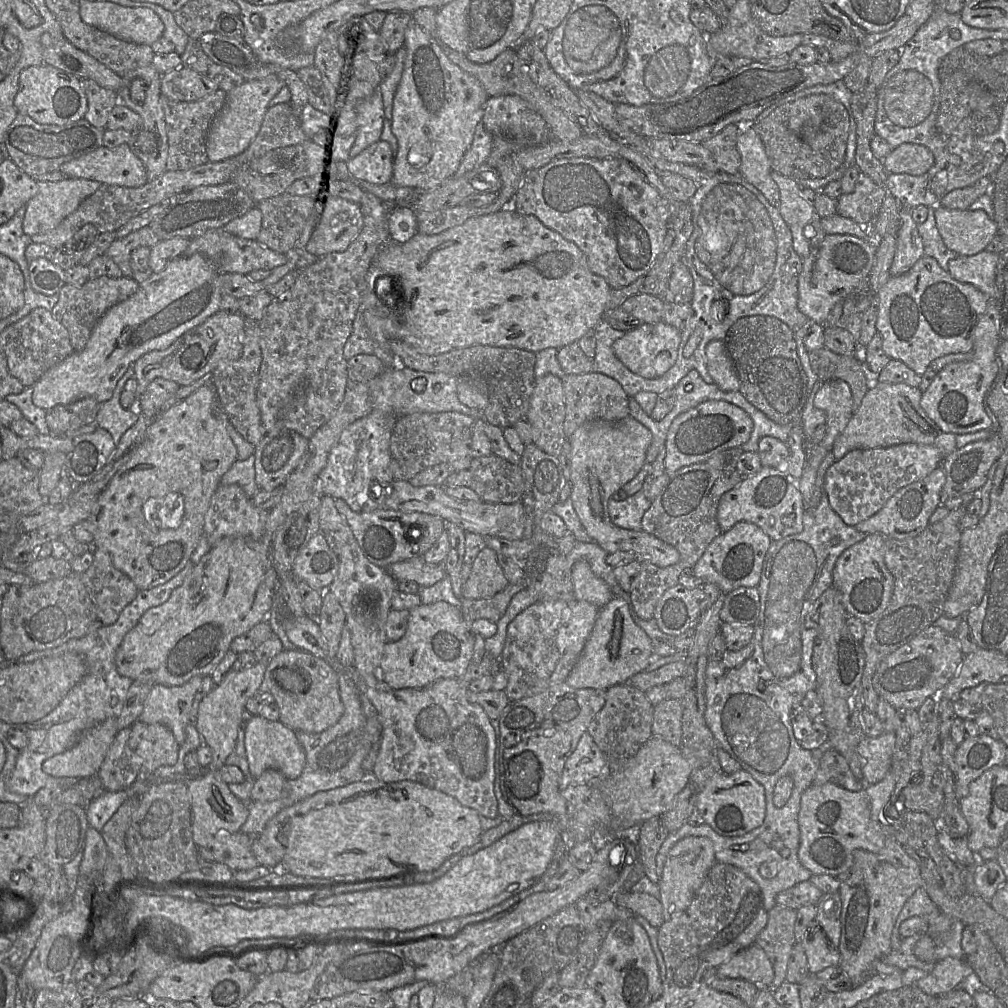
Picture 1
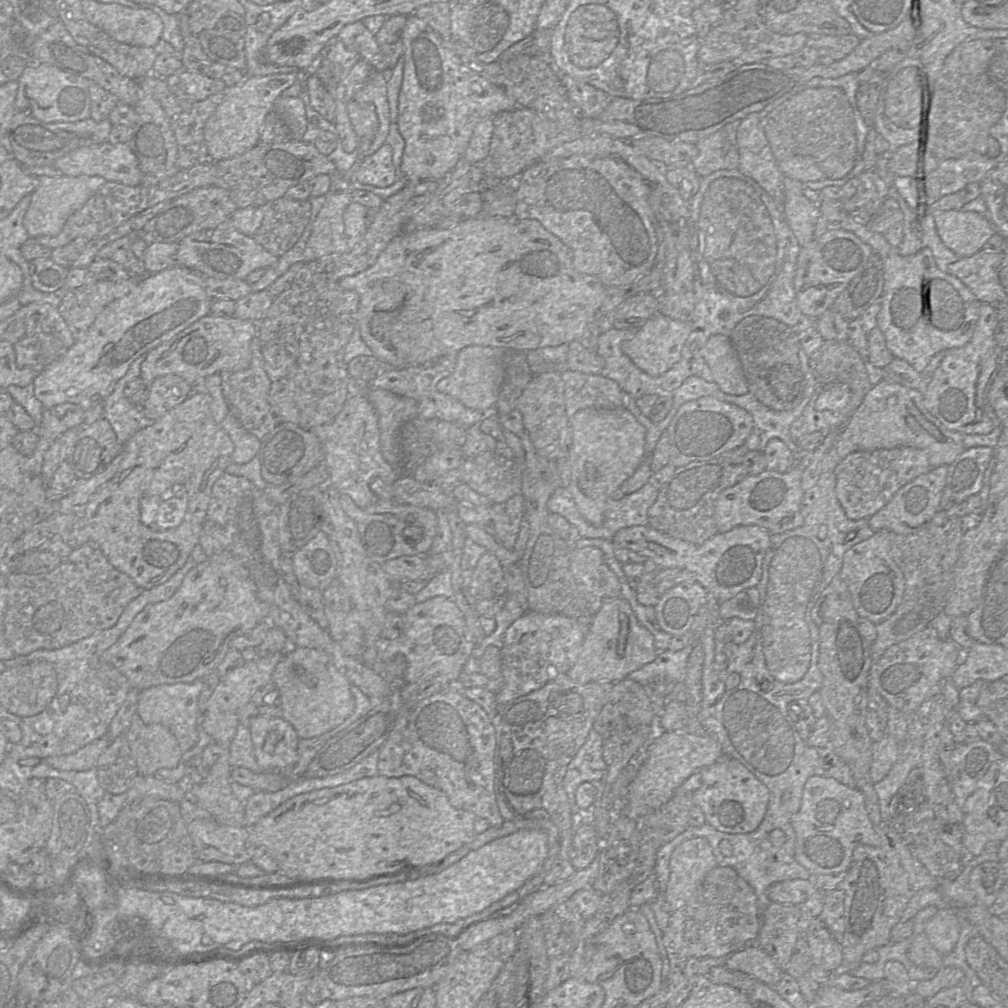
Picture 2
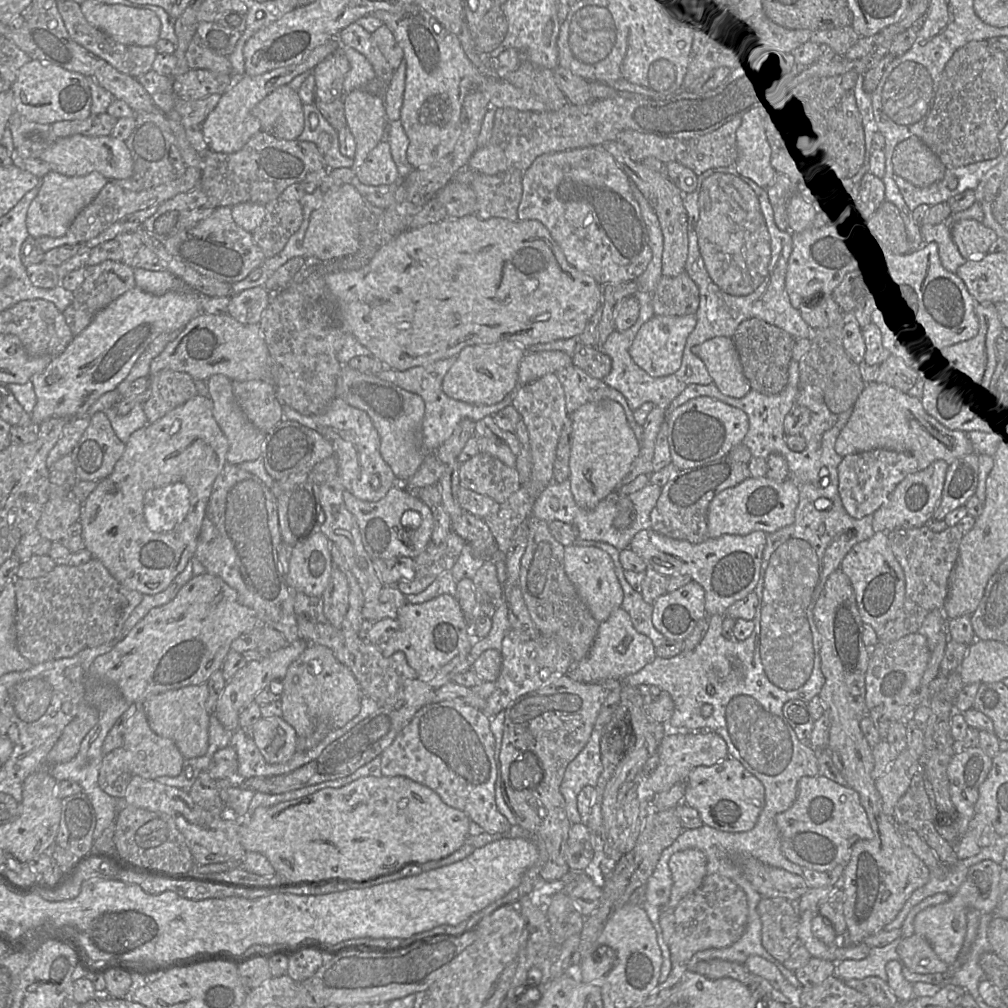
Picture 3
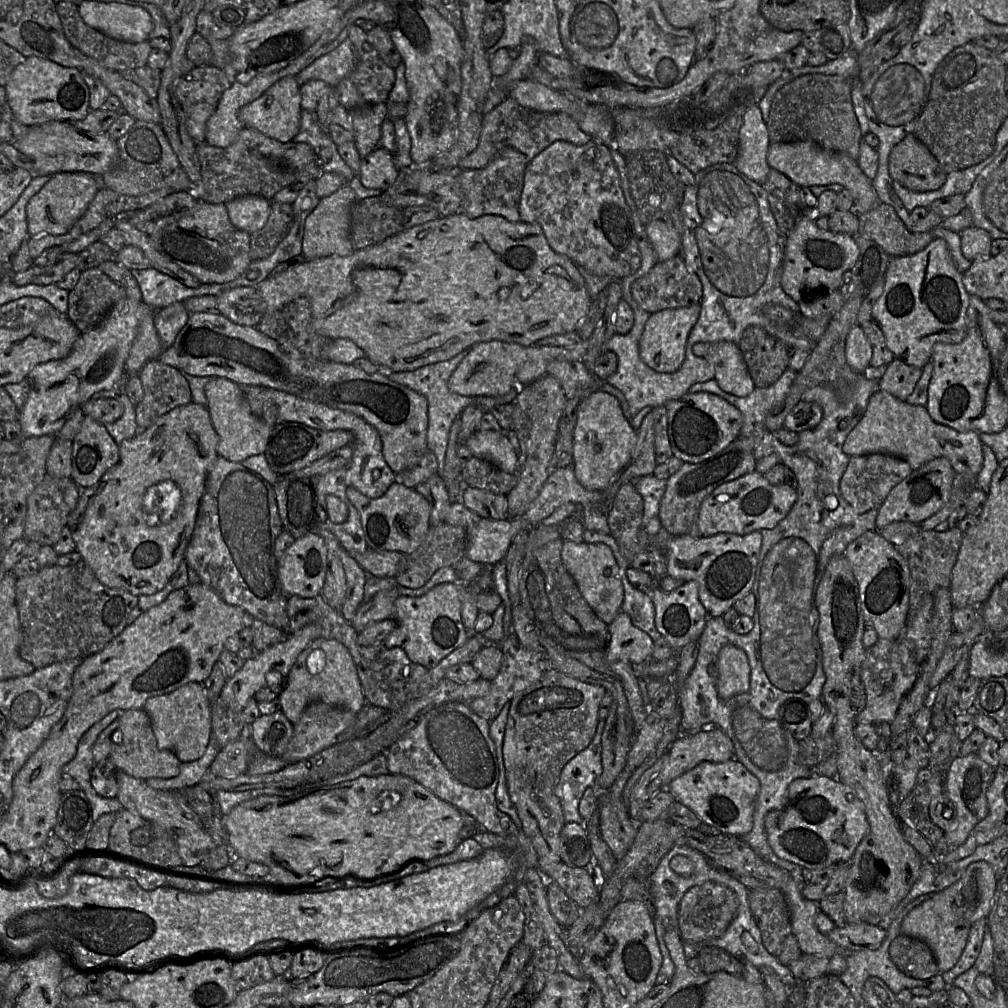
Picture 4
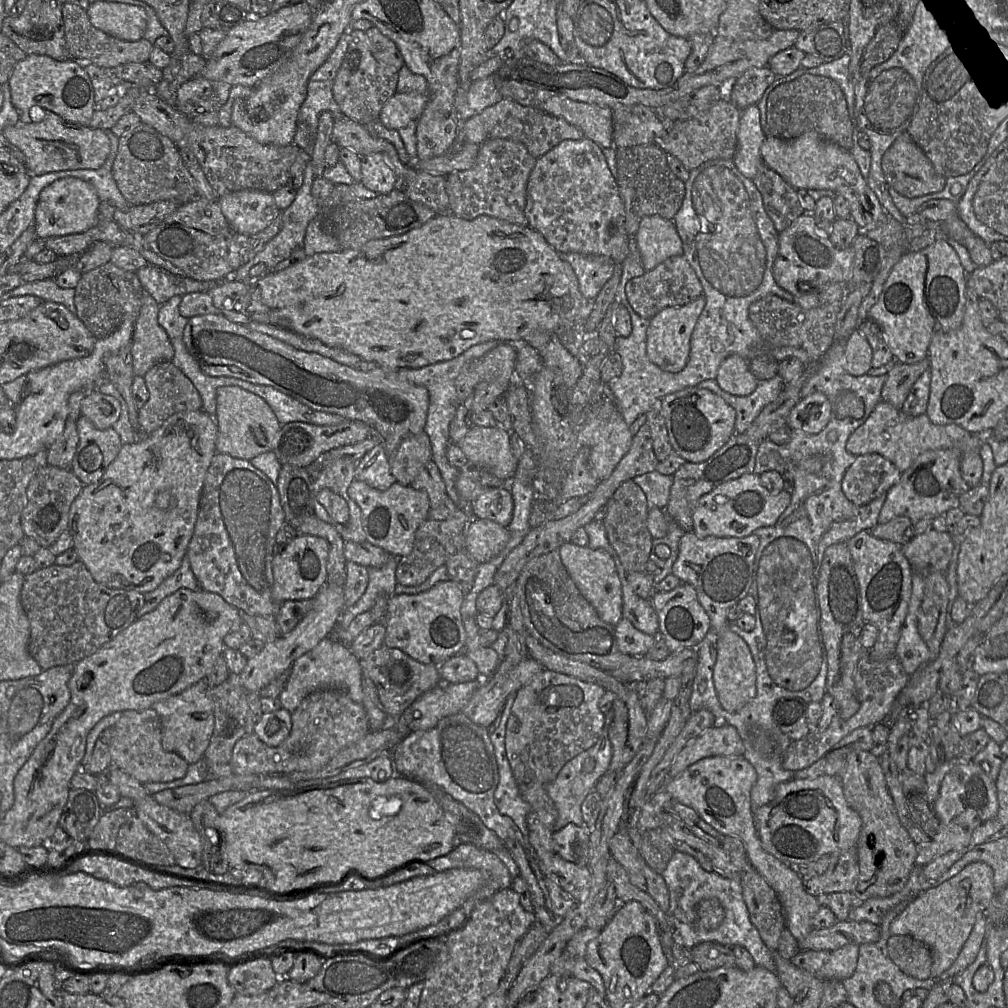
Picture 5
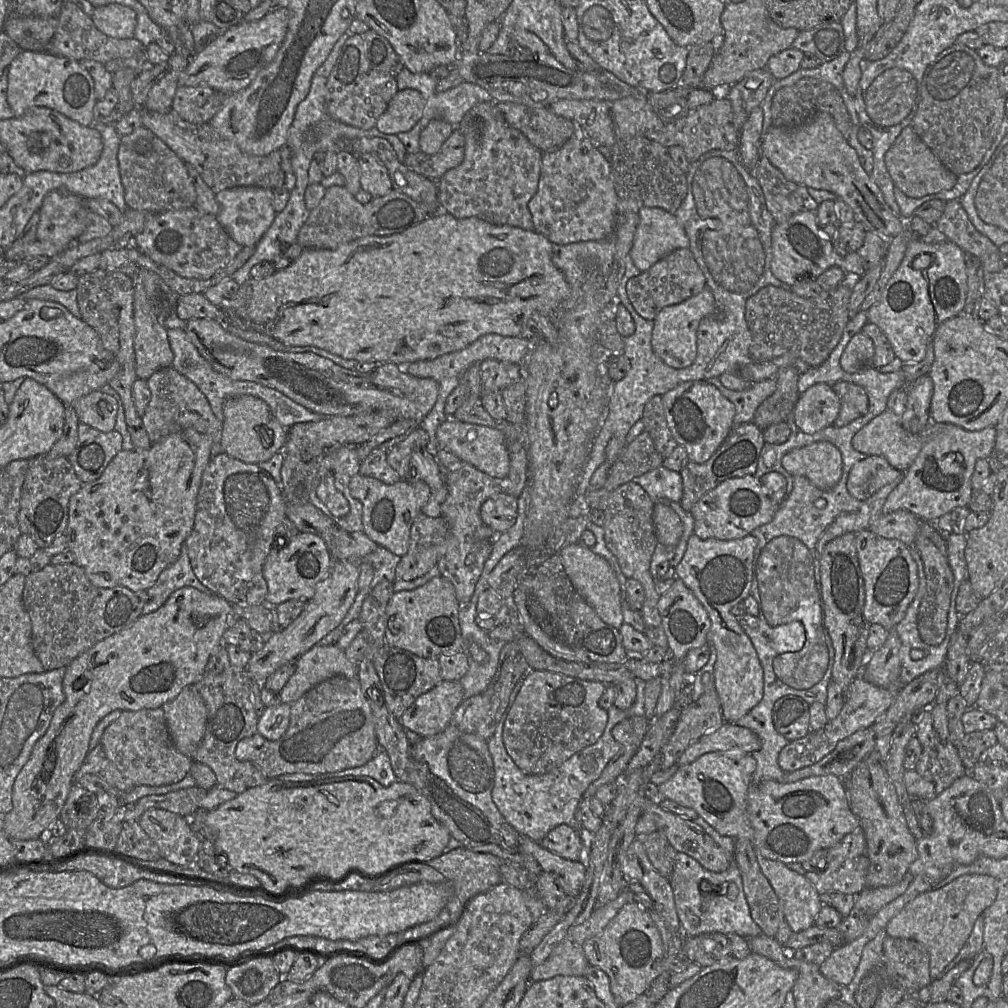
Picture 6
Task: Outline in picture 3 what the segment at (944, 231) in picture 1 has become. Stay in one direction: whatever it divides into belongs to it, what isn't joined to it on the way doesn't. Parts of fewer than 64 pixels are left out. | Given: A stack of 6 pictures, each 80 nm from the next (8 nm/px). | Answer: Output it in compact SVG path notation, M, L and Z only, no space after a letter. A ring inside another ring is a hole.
M974 219L956 222L950 230L954 243L966 260L989 253L989 247L998 238L992 229Z

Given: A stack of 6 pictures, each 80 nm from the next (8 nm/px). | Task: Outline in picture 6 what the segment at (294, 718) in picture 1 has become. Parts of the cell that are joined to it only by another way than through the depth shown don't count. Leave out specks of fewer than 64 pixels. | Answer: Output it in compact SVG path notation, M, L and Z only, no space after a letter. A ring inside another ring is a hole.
M315 645L302 654L295 662L295 671L280 691L280 700L284 704L292 704L317 684L334 676L358 679L357 665L349 661L344 650L337 645Z

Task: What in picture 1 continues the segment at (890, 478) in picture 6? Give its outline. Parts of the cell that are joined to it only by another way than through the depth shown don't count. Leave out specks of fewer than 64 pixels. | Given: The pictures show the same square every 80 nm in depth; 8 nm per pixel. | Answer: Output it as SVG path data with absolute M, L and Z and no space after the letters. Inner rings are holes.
M925 444L854 449L829 466L824 477L824 493L844 523L855 526L879 511L899 489L929 475L941 465L943 459L938 448Z

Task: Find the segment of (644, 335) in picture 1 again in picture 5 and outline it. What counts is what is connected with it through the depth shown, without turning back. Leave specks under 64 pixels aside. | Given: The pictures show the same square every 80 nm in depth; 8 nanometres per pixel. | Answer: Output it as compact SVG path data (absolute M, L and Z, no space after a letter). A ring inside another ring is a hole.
M704 295L684 306L666 307L650 319L647 329L647 356L661 370L678 373L686 366L694 327L706 304Z

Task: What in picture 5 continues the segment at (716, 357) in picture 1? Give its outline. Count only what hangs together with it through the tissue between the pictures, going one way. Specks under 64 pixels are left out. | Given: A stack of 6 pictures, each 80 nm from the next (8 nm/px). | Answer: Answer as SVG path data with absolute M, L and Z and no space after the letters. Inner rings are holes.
M737 354L723 360L716 381L722 390L736 396L749 396L758 385L758 380L750 371L748 362Z

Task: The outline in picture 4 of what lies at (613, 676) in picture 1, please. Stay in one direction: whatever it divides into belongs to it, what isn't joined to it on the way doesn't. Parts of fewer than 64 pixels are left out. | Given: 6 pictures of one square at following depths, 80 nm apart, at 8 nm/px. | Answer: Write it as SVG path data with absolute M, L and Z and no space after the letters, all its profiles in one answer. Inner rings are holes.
M620 611L608 624L610 644L606 652L608 662L639 664L651 658L654 641L644 631L636 628L629 617Z

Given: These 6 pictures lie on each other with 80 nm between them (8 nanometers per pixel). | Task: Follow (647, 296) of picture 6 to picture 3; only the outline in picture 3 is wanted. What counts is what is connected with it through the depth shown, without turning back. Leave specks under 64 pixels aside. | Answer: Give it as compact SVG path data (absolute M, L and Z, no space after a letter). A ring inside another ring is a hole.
M686 271L677 276L662 276L651 297L652 307L658 316L684 316L696 314L699 289Z

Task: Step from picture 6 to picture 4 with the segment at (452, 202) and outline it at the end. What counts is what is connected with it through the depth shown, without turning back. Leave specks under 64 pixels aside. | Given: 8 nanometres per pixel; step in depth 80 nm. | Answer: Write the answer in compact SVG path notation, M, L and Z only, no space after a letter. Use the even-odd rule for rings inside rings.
M505 147L484 168L455 171L463 191L461 212L470 218L499 215L510 222L520 222L519 206L528 164L524 154L512 147Z

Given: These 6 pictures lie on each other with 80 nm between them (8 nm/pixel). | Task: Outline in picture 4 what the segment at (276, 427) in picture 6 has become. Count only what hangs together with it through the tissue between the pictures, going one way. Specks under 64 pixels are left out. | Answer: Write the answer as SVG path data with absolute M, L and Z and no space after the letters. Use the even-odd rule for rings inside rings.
M213 377L205 386L205 394L212 424L219 435L218 455L232 462L242 462L251 456L264 454L273 427L252 413L242 387L227 378Z

